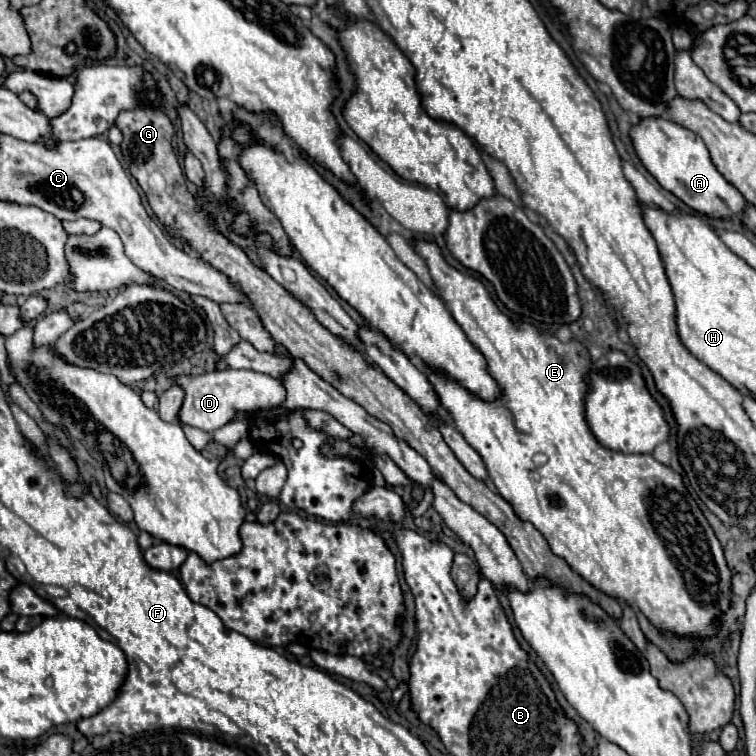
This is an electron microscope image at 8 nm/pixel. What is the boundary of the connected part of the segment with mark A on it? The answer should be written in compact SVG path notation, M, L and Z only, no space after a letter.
M649 116L639 120L629 130L633 148L641 160L641 164L649 170L649 174L671 194L681 198L689 208L715 216L715 218L731 218L735 210L745 208L745 198L739 194L731 182L727 182L721 172L711 162L707 146L695 132L659 116Z

